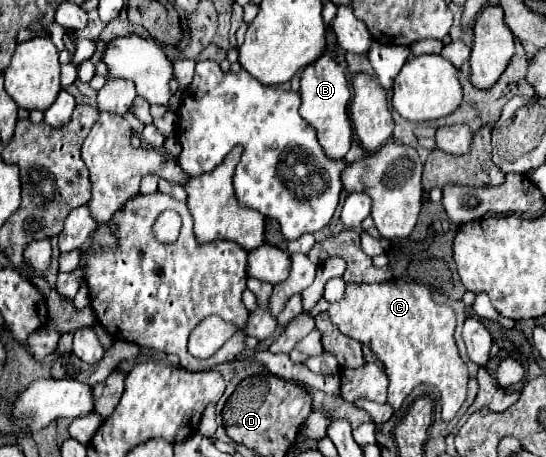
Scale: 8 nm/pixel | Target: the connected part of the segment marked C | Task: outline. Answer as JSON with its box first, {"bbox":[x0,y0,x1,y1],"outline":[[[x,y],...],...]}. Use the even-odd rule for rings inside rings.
{"bbox":[311,280,469,420],"outline":[[[389,280],[383,284],[347,284],[341,302],[327,302],[321,298],[311,314],[329,312],[337,328],[363,344],[383,362],[389,376],[389,404],[399,410],[409,392],[419,384],[431,384],[441,392],[440,403],[443,420],[451,420],[467,398],[469,372],[467,364],[457,352],[453,338],[455,312],[449,306],[437,304],[431,290],[421,284]]]}

